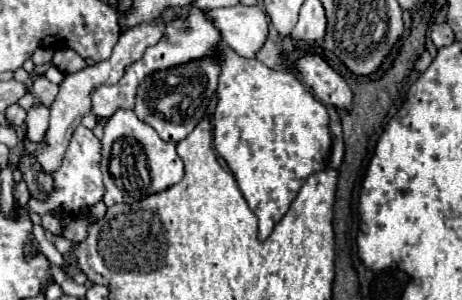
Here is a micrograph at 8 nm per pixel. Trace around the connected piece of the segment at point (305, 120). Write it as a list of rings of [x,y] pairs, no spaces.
[[[224,49],[224,65],[216,93],[218,105],[212,119],[214,149],[234,173],[248,207],[258,217],[260,239],[266,239],[272,227],[288,211],[292,199],[298,195],[308,175],[320,171],[328,163],[332,137],[328,131],[326,107],[298,81],[296,75],[288,71],[268,69],[264,63],[256,59],[244,59],[232,49]]]

